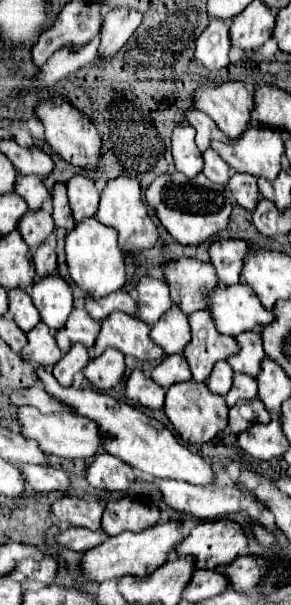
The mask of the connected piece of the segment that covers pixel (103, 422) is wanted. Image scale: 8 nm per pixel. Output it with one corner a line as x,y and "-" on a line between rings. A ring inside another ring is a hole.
36,368
40,382
46,386
46,392
54,398
58,398
60,402
64,402
66,406
70,406
74,412
94,420
98,424
98,428
102,430
102,434
110,434
110,442
104,442
104,448
118,456
120,460
124,460
126,464
130,464
132,468
138,468
142,472
148,472
150,476
156,478
170,478
170,480
182,480
194,486
208,486
216,480
212,466
208,462
204,462
198,454
192,454
186,446
182,446
174,434
158,420
142,414
138,408
126,404
126,402
118,402
108,394
102,392
94,392
94,390
82,390
82,388
62,388
50,372
46,372
44,368

